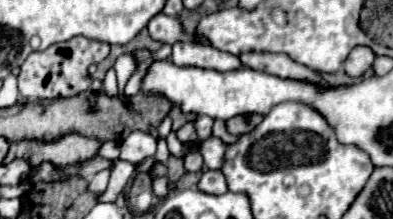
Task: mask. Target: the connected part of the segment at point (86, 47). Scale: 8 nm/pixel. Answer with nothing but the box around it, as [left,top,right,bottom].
[17,36,109,102]

